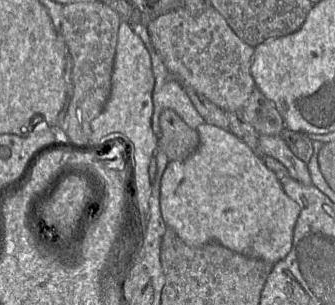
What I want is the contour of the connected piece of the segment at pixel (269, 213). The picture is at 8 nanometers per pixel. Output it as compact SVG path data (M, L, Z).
M203 123L199 125L196 130L200 138L200 145L197 151L186 160L170 161L162 177L160 208L165 224L171 228L186 245L191 247L200 247L208 243L219 243L234 252L262 259L272 264L284 259L291 249L294 226L300 214L298 204L285 194L275 174L265 166L262 156L249 148L228 129L222 129L208 123Z

